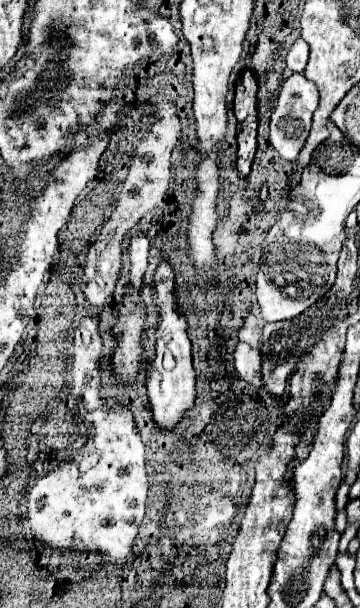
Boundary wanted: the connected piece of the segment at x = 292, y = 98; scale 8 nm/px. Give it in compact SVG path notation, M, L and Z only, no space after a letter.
M292 73L280 89L278 101L276 101L276 109L272 113L270 119L270 143L276 147L276 151L282 155L282 159L286 161L296 161L306 137L310 133L310 123L312 123L312 113L318 107L318 89L316 83L308 81L304 75L300 73Z

